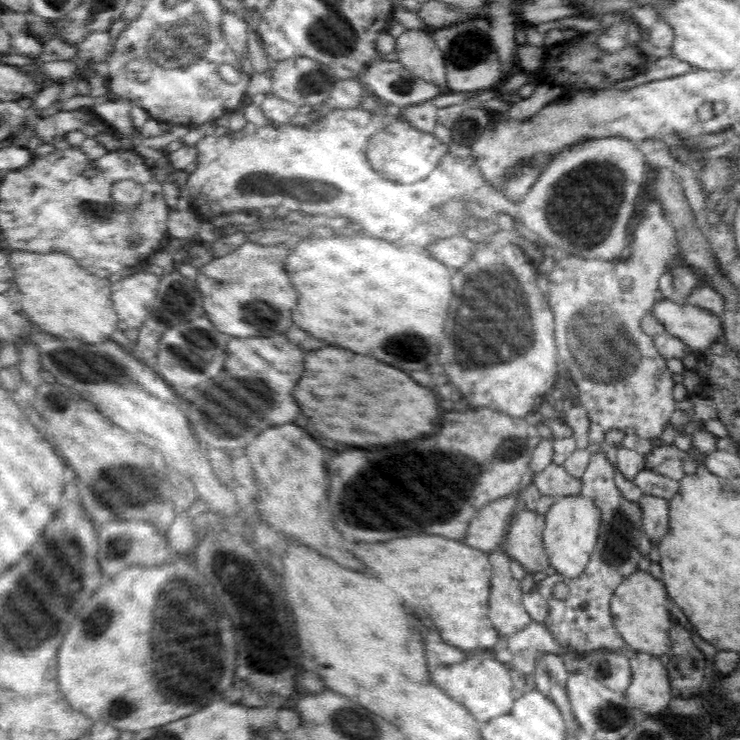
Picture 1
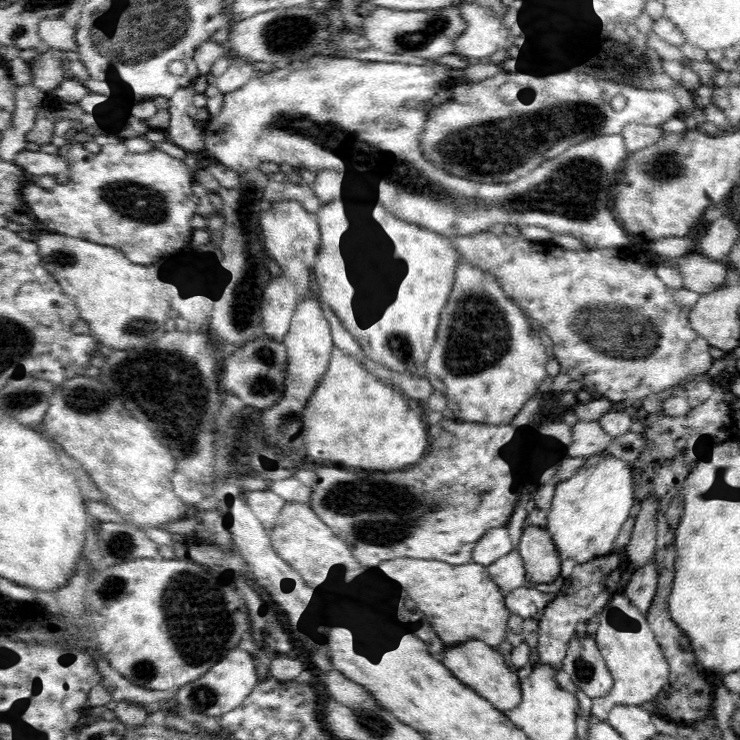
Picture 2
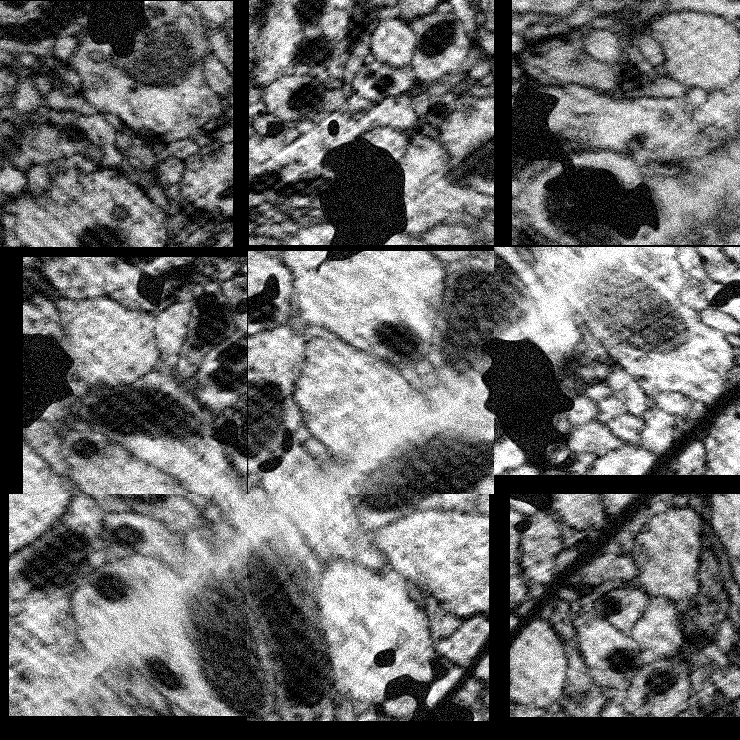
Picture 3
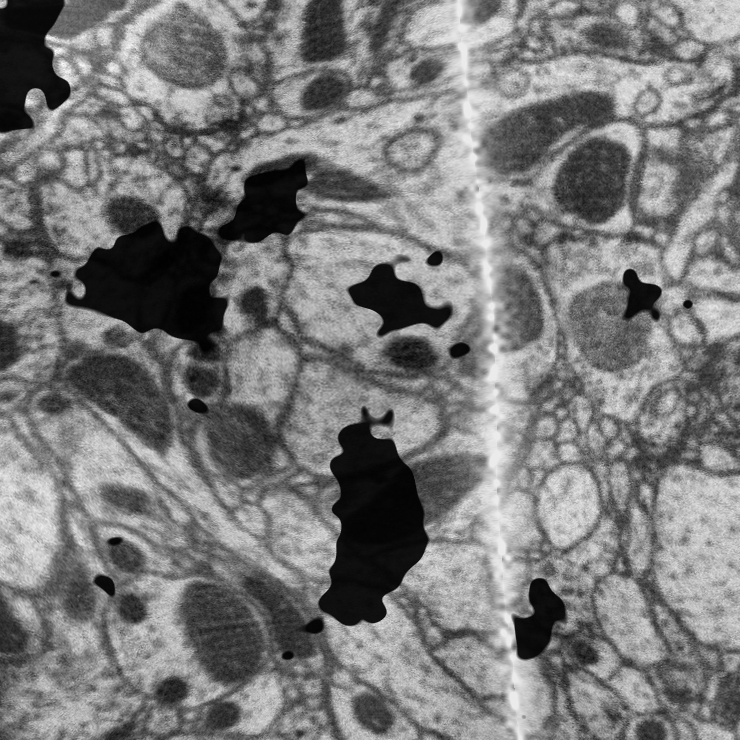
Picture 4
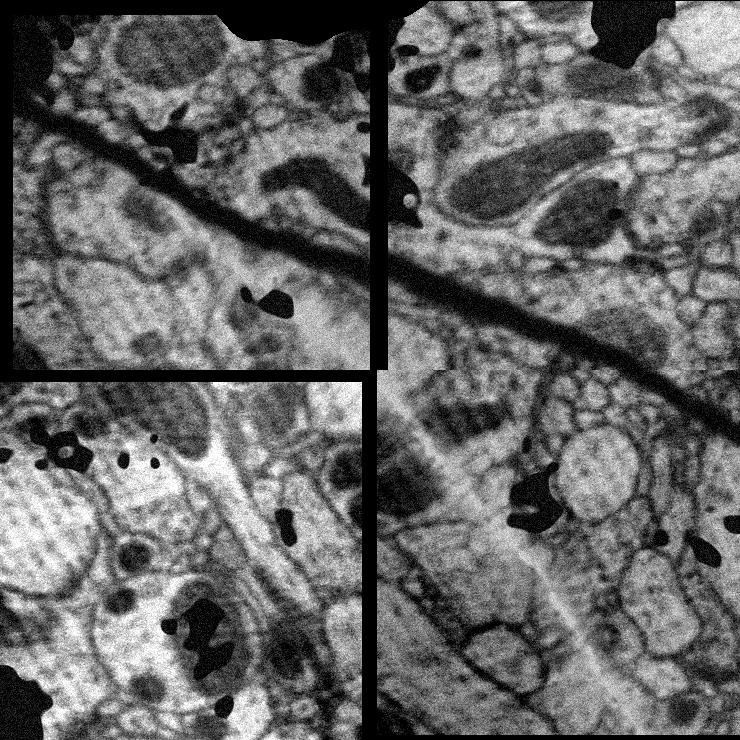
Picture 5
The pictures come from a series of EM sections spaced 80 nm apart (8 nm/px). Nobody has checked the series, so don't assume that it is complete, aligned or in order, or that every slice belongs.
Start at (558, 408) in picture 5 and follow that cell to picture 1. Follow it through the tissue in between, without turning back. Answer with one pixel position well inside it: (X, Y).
(556, 481)

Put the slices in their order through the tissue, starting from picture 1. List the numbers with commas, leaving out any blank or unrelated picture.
1, 3, 4, 5, 2

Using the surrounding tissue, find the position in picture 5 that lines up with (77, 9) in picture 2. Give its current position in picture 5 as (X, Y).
(105, 21)

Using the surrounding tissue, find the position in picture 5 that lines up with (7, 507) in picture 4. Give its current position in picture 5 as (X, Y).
(38, 528)

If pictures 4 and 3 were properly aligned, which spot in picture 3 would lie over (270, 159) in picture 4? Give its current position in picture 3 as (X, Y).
(267, 158)

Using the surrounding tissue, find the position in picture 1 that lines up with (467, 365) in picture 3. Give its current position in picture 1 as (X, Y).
(471, 360)

